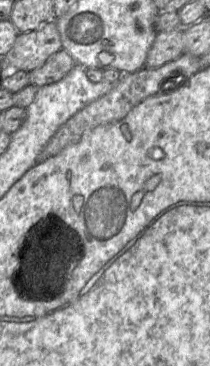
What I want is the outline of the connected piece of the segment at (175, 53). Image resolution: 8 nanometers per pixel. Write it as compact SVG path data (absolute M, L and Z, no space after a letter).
M183 28L158 32L146 57L145 68L158 68L184 53Z

